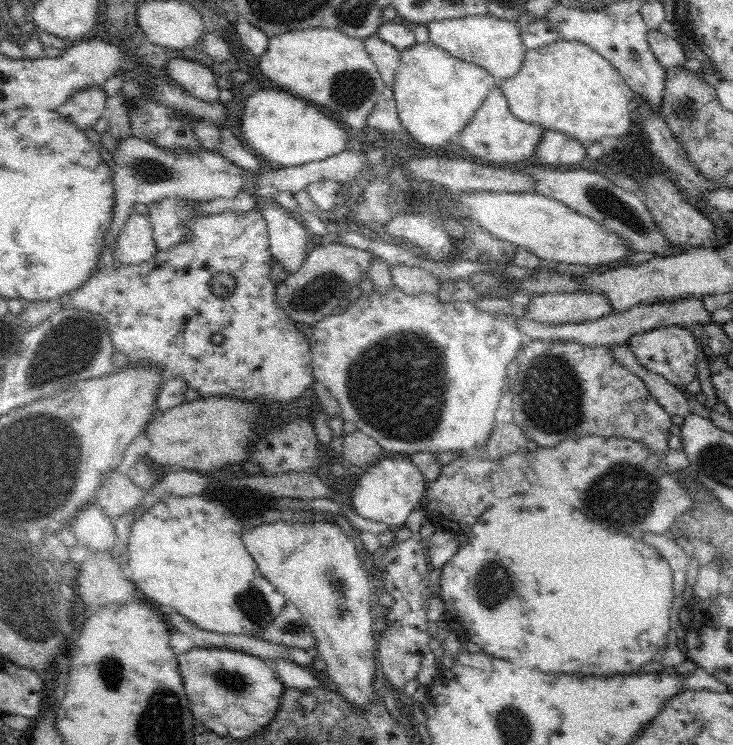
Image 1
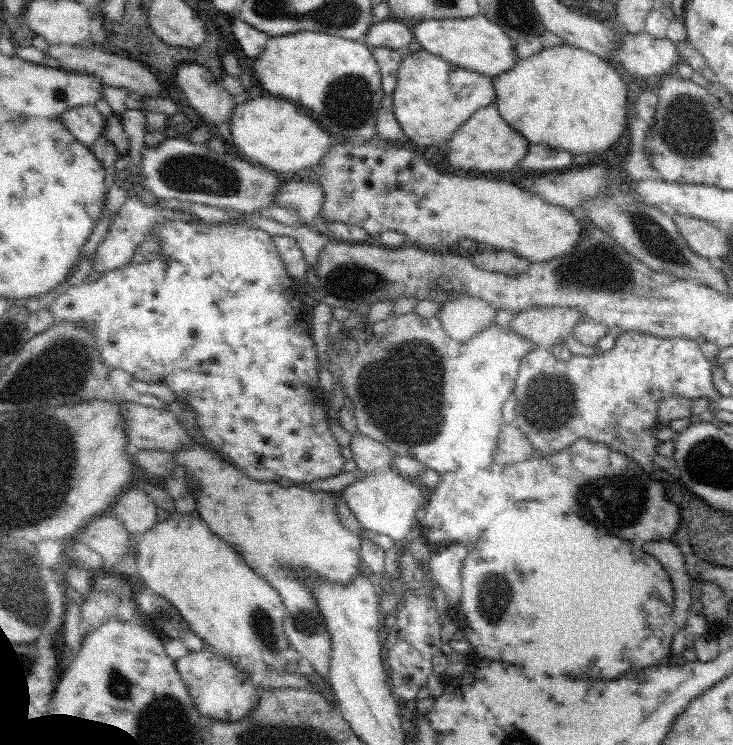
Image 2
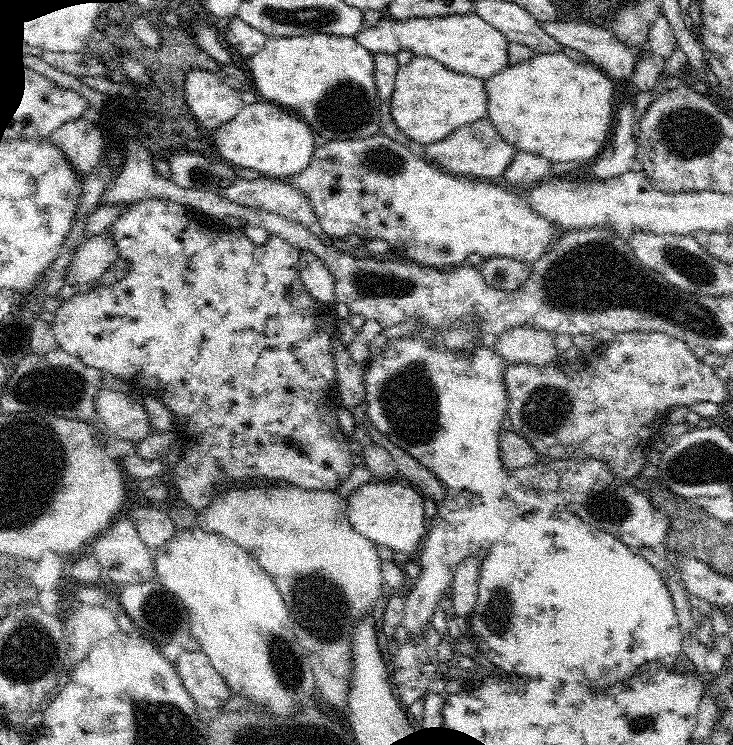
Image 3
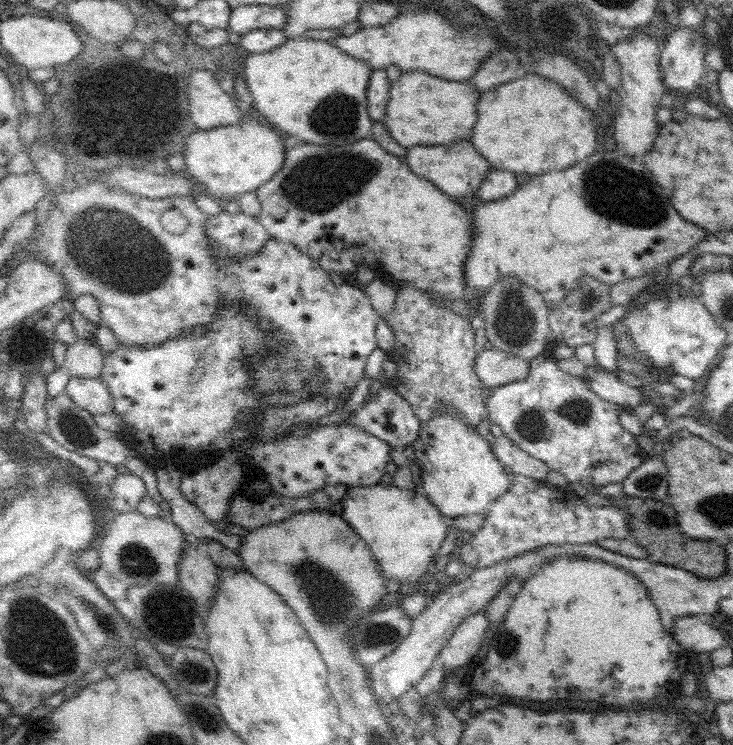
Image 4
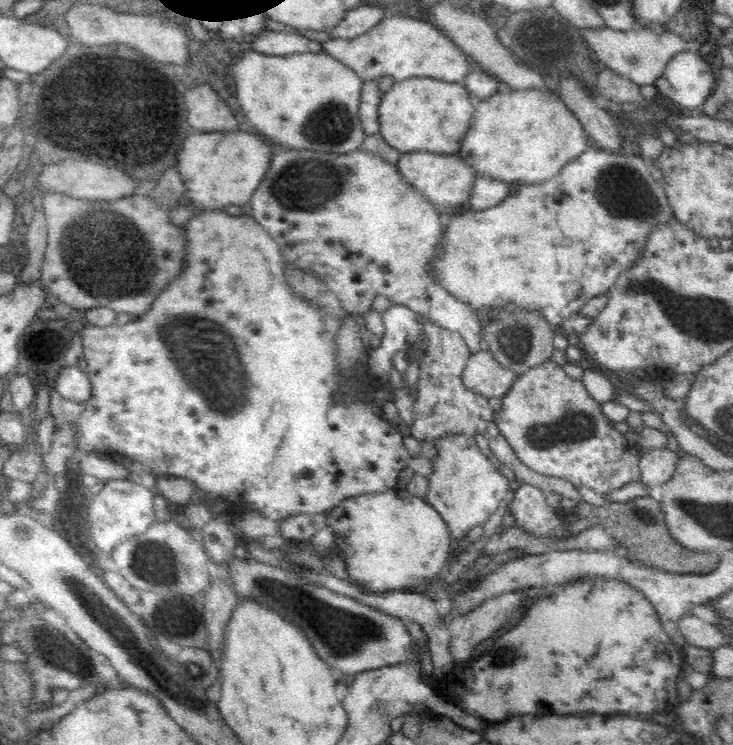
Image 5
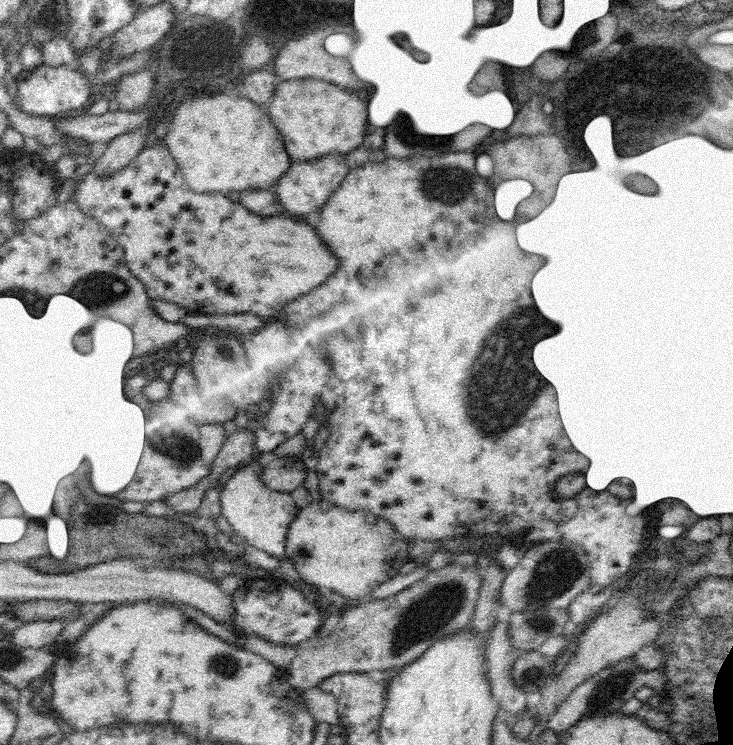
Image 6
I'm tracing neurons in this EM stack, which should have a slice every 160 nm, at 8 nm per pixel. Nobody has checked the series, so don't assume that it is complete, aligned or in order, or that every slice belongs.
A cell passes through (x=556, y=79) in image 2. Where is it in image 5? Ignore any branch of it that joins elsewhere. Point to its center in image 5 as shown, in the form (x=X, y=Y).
(x=521, y=137)

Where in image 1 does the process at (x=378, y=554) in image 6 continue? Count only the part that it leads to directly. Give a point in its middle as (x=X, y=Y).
(x=391, y=489)

